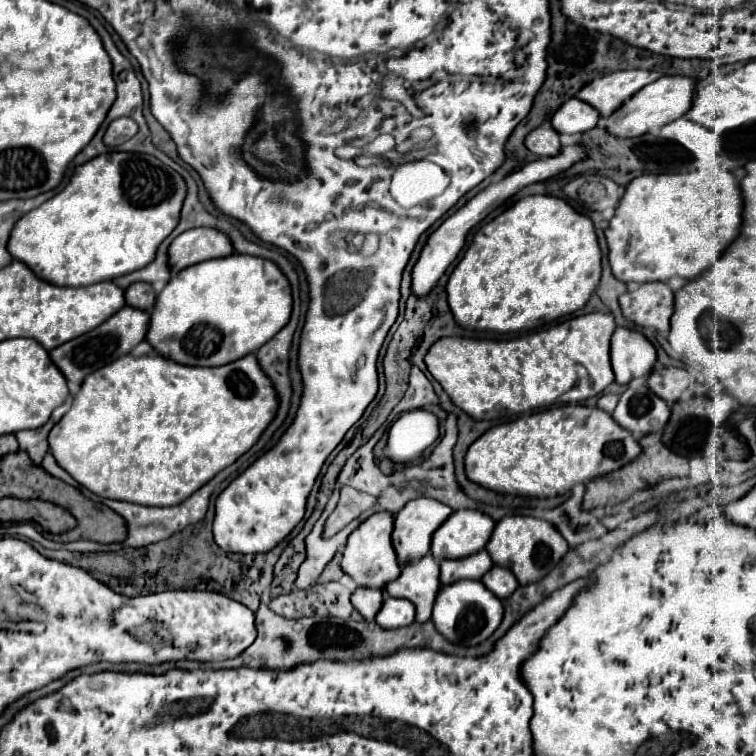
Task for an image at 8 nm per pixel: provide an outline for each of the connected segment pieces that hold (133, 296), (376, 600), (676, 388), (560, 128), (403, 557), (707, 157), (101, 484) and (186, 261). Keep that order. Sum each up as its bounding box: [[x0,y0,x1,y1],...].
[[124,282,156,312],[352,588,384,620],[648,366,688,404],[552,98,600,134],[392,498,450,566],[660,118,718,162],[48,354,278,506],[168,228,232,274]]

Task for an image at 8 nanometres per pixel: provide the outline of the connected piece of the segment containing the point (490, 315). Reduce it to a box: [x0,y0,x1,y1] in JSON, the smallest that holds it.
[448,196,602,332]

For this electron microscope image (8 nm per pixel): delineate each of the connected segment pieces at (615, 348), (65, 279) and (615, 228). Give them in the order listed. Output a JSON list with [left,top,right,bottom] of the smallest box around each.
[[610,326,656,384],[8,152,184,286],[606,168,742,284]]

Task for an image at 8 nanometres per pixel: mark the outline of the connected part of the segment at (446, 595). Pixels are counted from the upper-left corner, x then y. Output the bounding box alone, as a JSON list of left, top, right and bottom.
[432,582,502,646]

